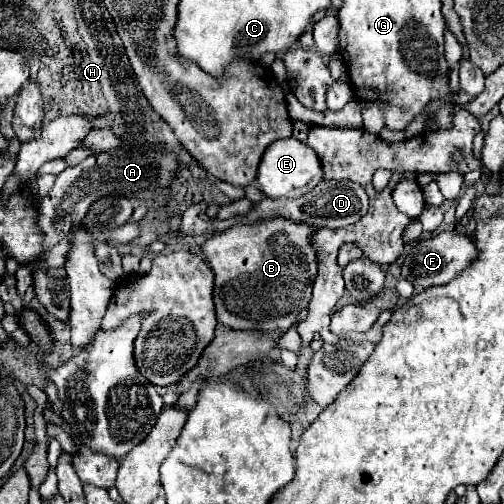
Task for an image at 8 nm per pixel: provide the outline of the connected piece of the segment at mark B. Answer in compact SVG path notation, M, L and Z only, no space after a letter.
M257 219L255 223L235 223L233 227L215 233L205 245L203 255L215 273L215 309L217 319L229 329L289 329L299 311L311 301L311 287L317 275L315 247L311 247L313 227L295 223L291 219Z

